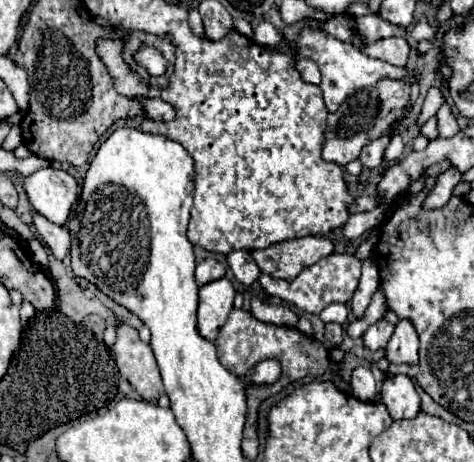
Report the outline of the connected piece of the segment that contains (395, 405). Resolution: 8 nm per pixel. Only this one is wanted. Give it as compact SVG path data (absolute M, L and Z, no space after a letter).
M386 373L380 397L382 403L388 407L390 417L394 419L416 417L416 413L420 411L420 397L408 375Z

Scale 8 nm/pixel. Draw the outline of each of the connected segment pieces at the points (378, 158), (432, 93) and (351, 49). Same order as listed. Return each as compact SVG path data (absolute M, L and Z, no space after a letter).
M380 137L380 139L376 139L376 141L370 141L364 149L362 149L362 153L360 153L360 161L362 161L362 165L364 165L364 169L378 169L378 165L382 165L382 155L384 155L384 149L386 149L386 145L390 143L390 137Z
M430 89L428 91L428 97L426 97L426 101L424 101L424 107L422 107L422 113L420 113L420 119L418 119L418 125L424 125L430 117L434 117L436 115L436 111L440 109L440 105L444 103L444 99L442 99L442 93L440 93L440 89Z
M304 29L298 37L298 51L304 53L306 57L314 59L322 71L322 83L320 83L320 89L324 93L324 105L330 113L334 113L342 101L352 95L354 91L358 89L368 89L372 87L378 79L382 77L390 77L390 79L404 79L406 71L404 67L394 67L386 61L380 61L380 59L370 59L366 57L364 53L360 53L354 45L350 43L342 43L330 35L326 35L324 31L310 31L310 29Z

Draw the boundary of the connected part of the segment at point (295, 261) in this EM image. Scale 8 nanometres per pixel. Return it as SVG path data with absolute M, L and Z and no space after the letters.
M300 237L270 245L268 249L252 251L252 257L262 273L272 275L274 279L292 281L300 273L300 269L314 265L316 261L332 253L334 245L326 237Z

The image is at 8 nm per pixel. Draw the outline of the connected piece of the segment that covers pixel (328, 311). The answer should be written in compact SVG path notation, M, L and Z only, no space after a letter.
M332 303L320 313L320 319L324 323L340 323L340 325L344 325L348 321L348 307L340 305L340 303Z

